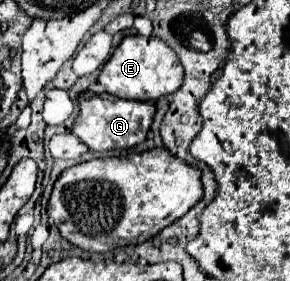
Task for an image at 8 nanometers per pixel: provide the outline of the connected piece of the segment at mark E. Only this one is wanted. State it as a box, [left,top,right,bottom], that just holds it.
[99,36,183,102]

